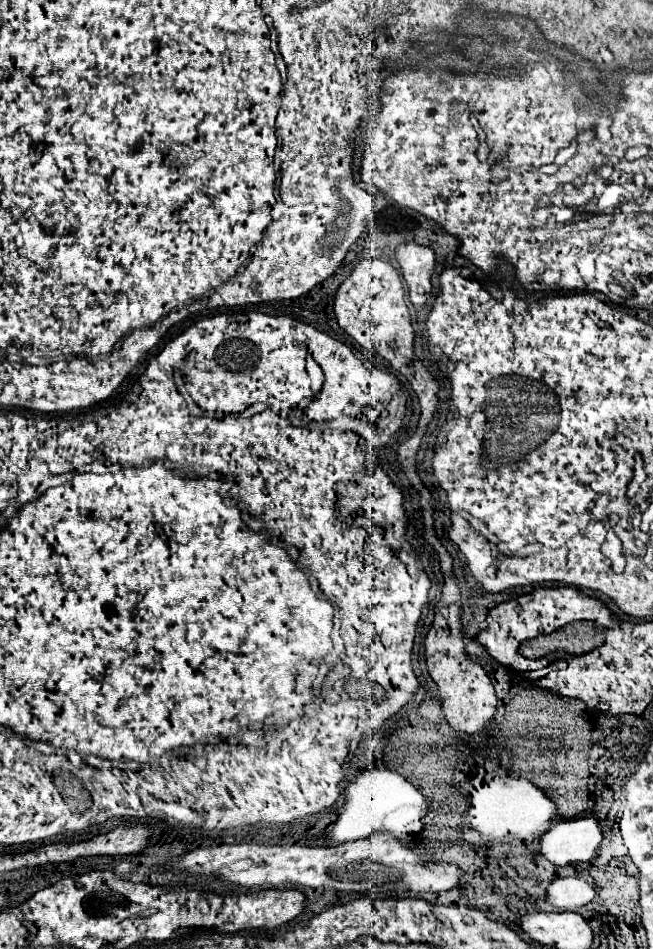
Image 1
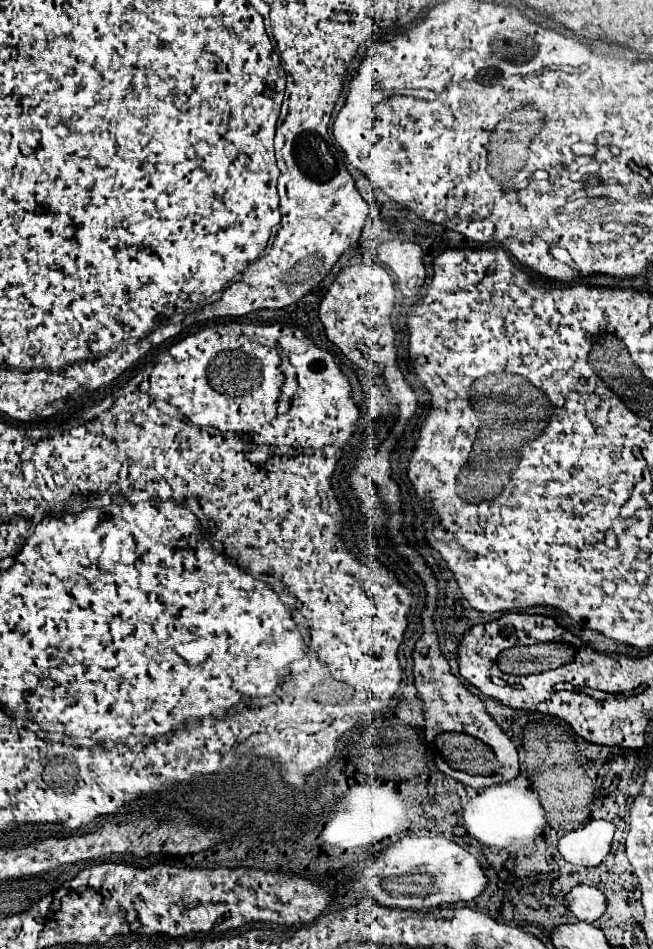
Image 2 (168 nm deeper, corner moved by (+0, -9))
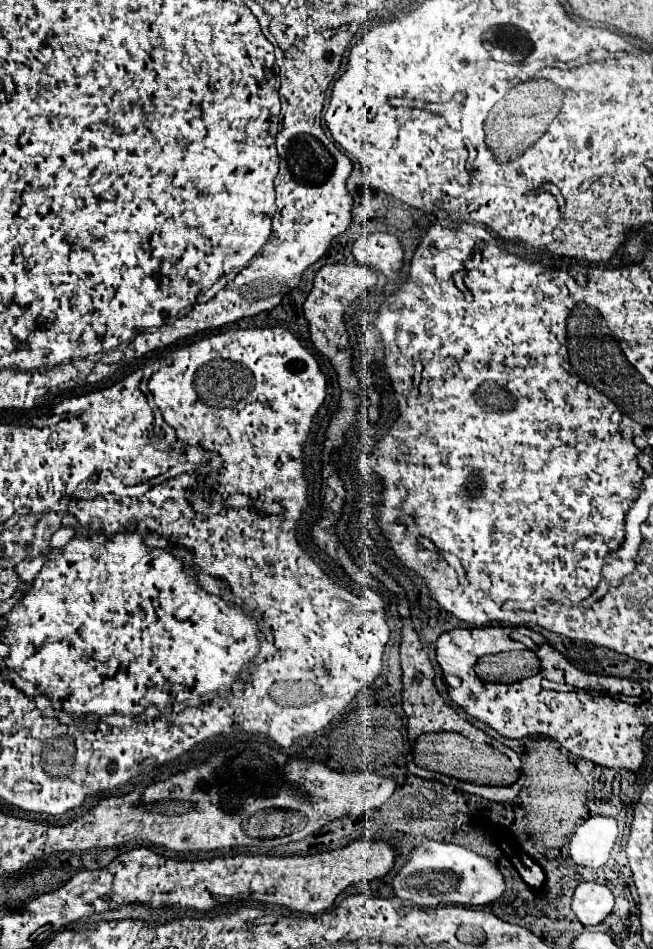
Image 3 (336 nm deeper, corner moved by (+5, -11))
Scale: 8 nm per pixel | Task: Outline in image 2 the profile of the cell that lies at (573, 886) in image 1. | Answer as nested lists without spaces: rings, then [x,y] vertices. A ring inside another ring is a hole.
[[[578,884],[574,886],[566,898],[564,904],[568,906],[568,910],[582,922],[596,922],[608,906],[606,896],[602,894],[602,890],[598,890],[596,886],[588,886],[588,884]]]

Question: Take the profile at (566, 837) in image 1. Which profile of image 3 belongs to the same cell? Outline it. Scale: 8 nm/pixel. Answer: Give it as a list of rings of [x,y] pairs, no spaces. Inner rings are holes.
[[[607,816],[587,818],[567,842],[571,860],[585,868],[601,868],[617,840],[617,820]]]

